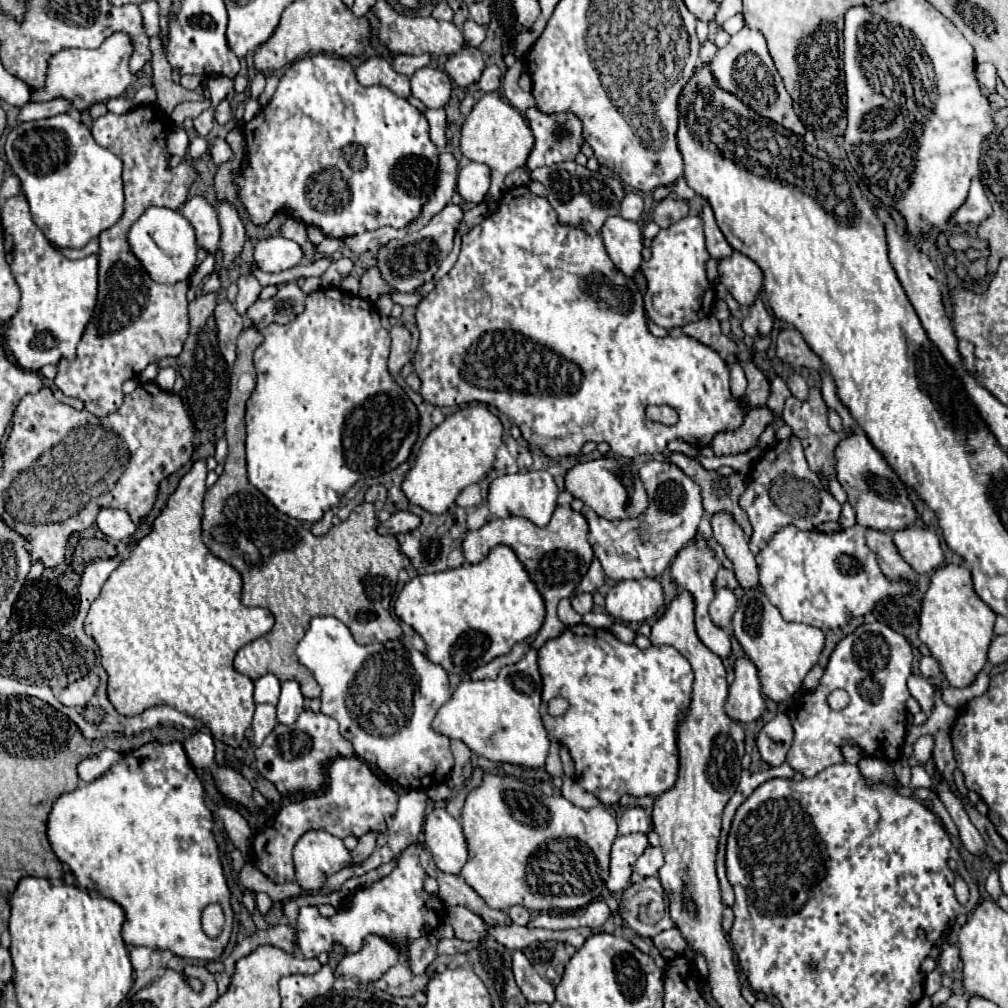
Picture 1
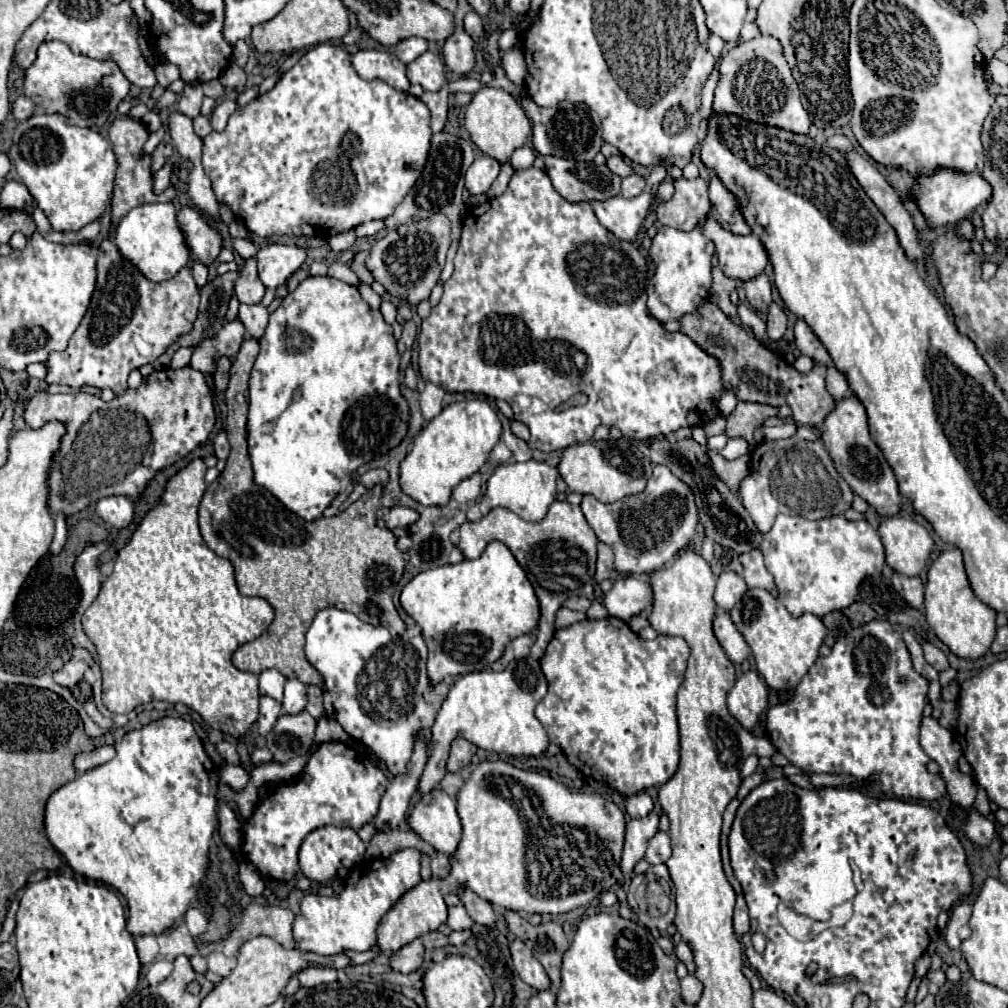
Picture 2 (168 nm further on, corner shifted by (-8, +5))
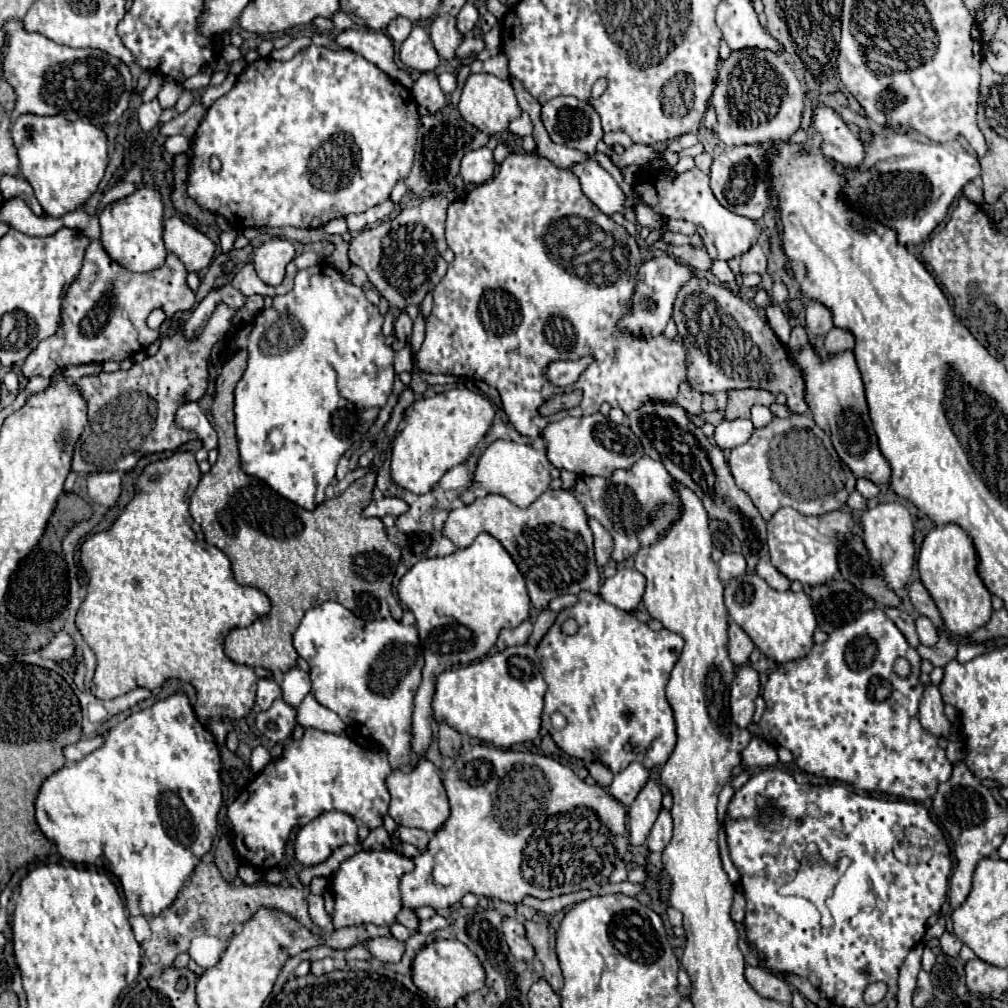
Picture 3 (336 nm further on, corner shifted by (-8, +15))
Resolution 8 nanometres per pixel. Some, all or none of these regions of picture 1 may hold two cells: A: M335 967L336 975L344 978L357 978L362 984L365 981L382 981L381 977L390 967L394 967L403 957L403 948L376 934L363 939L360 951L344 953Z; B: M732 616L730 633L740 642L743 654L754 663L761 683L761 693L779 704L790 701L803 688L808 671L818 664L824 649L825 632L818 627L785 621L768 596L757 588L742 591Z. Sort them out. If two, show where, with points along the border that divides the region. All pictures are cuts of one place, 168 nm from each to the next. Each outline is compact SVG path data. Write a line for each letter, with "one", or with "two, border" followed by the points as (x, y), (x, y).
A: one
B: one

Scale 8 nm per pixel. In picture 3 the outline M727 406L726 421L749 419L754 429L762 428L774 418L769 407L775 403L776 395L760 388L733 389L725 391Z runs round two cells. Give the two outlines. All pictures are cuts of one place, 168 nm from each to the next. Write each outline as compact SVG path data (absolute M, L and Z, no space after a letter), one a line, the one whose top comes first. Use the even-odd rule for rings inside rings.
M760 388L733 389L725 393L727 394L727 406L724 411L726 421L749 419L752 406L761 404L770 407L776 400L776 395Z
M761 404L752 406L749 421L751 421L754 429L766 426L766 424L772 421L772 418L774 418L774 416L772 412L770 412L769 407L762 406Z

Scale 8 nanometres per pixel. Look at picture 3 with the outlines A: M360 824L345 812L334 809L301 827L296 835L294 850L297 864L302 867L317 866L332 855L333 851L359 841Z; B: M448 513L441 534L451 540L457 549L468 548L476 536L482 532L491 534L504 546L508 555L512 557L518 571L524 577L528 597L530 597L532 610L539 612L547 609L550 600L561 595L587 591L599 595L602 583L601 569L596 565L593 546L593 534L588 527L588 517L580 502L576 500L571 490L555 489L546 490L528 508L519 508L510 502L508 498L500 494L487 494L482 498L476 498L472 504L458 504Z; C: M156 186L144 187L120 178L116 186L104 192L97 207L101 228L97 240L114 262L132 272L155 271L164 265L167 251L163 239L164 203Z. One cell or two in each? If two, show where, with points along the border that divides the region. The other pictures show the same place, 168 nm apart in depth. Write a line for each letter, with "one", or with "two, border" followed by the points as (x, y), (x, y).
A: one
B: one
C: two, border (140, 186), (124, 197), (110, 201), (97, 213)

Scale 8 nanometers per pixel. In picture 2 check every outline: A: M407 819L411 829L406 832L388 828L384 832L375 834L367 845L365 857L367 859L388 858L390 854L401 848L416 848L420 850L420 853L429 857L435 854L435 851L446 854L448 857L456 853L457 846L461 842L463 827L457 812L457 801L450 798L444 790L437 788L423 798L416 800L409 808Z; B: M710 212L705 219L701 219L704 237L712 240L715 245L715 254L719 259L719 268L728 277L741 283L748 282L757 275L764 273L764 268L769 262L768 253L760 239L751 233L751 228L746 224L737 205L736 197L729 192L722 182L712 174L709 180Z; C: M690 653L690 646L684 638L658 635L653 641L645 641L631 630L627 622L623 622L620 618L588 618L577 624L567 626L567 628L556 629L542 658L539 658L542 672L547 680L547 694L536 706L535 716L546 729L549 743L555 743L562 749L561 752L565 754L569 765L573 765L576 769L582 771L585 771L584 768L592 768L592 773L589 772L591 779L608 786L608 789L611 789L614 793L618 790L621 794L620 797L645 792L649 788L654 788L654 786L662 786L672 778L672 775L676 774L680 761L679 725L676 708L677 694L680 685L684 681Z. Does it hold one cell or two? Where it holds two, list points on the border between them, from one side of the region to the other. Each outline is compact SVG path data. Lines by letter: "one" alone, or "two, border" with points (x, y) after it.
A: two, border (411, 830), (415, 831), (435, 850)
B: two, border (707, 217), (715, 219), (727, 231), (740, 235), (750, 234)
C: one

